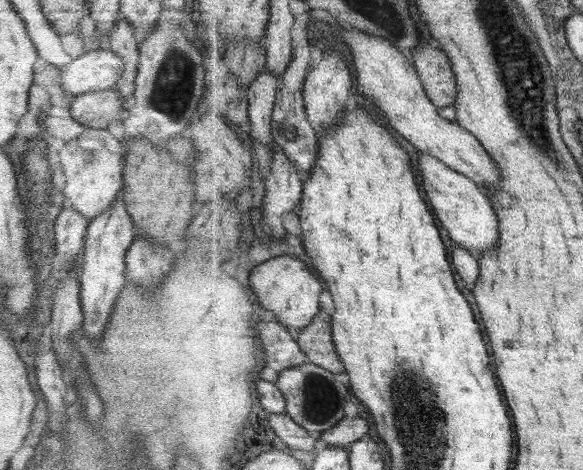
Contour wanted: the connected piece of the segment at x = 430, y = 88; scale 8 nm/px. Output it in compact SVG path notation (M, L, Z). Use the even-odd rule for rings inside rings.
M424 43L415 47L411 60L431 101L438 107L454 105L458 97L458 78L447 53Z

